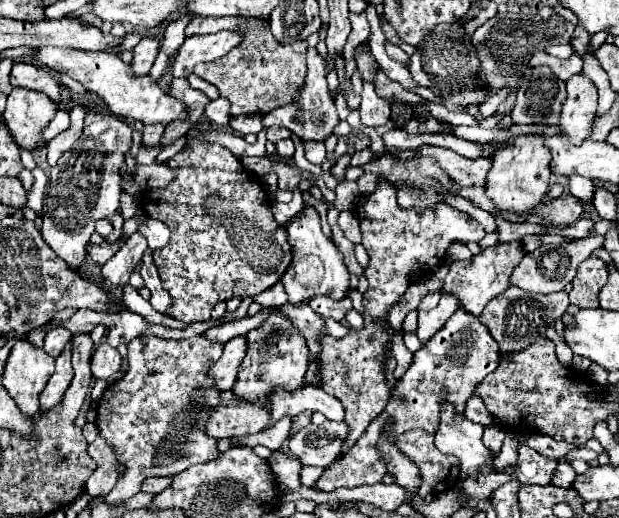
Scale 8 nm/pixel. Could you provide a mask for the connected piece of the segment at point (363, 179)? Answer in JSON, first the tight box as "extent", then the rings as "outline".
{"extent":[356,172,378,196],"outline":[[[364,172],[356,181],[360,194],[368,196],[372,194],[377,187],[378,177],[373,173]]]}

